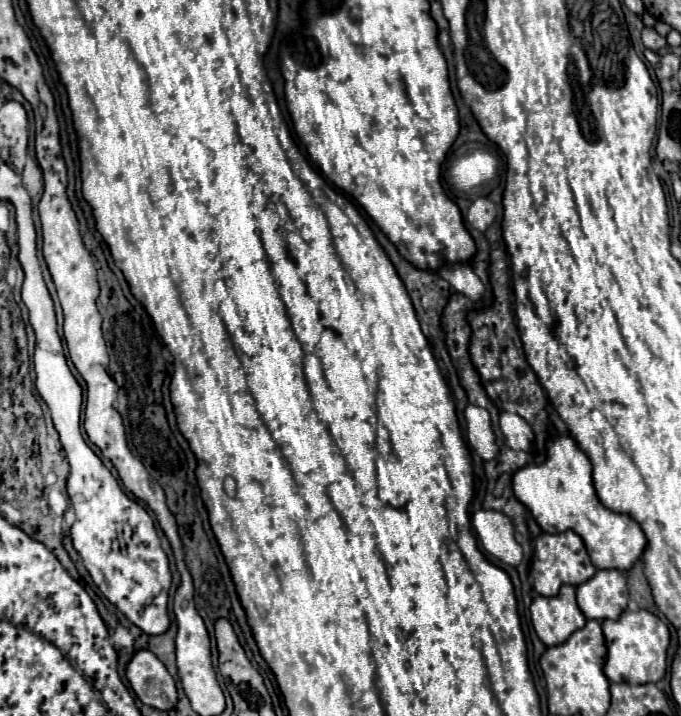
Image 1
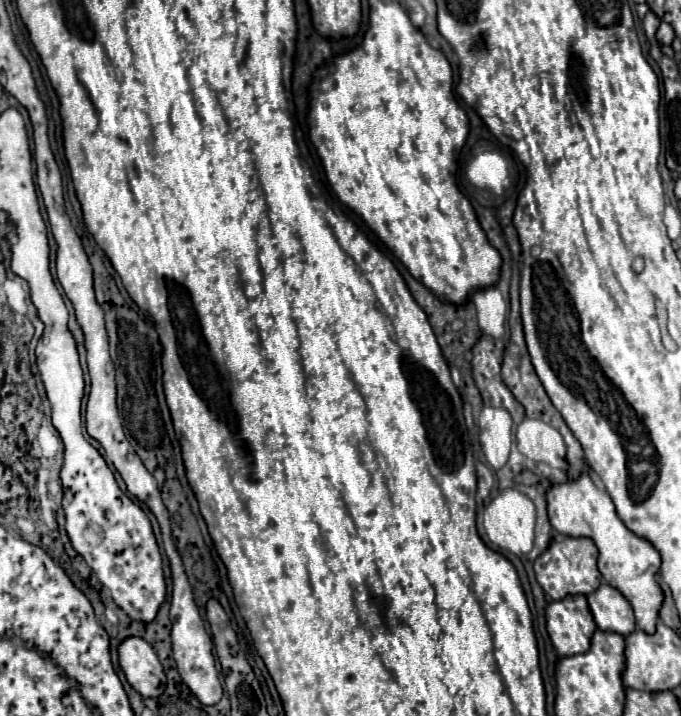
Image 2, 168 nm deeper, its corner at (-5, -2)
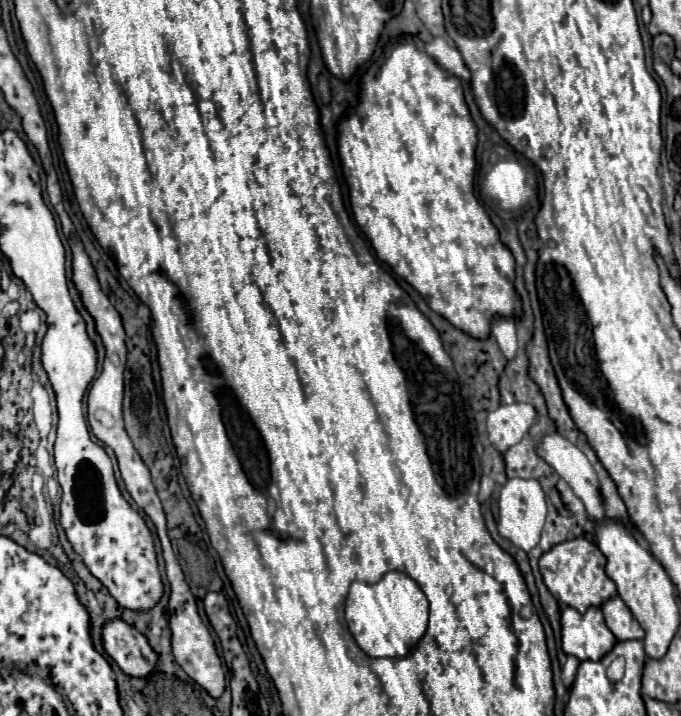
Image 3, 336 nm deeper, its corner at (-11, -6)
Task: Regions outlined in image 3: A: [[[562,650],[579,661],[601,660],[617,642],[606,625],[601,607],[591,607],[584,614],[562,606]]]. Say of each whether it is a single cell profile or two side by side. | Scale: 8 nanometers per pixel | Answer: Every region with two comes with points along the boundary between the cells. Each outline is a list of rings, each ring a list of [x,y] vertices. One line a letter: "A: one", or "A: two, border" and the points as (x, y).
A: one

